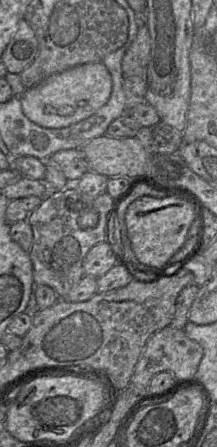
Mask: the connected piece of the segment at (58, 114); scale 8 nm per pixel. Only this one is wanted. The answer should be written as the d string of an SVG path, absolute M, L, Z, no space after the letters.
M103 62L79 65L52 75L20 96L23 114L44 128L64 128L95 114L110 99L112 76Z

